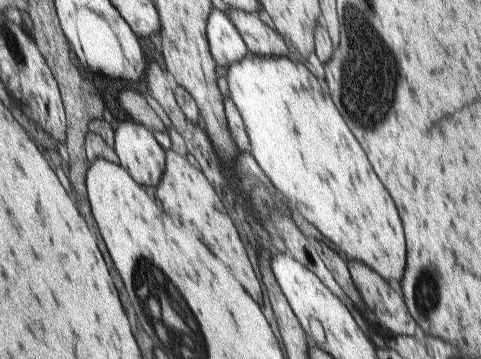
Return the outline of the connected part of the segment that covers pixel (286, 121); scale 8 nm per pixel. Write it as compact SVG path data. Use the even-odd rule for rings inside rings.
M253 55L227 68L230 97L244 121L250 153L289 206L300 211L300 215L338 246L347 258L372 265L386 281L400 279L408 265L408 245L400 211L396 211L390 193L376 177L361 142L332 103L326 77L318 77L306 61L292 61L291 58Z

